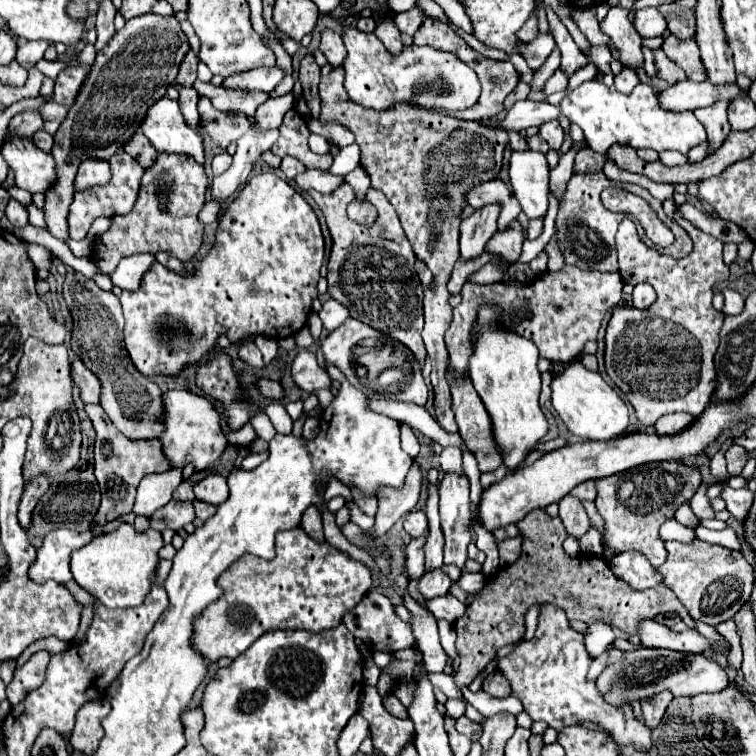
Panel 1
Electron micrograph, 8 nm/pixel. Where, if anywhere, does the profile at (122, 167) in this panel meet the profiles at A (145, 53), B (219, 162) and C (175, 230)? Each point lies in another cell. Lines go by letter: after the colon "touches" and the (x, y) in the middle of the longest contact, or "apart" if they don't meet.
A: touches (67, 215)
B: apart
C: touches (136, 199)

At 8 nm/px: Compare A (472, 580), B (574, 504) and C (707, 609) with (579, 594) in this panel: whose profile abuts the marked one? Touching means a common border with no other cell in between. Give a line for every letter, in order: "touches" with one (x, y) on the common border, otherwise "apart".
A: touches (482, 587)
B: touches (563, 525)
C: touches (679, 600)

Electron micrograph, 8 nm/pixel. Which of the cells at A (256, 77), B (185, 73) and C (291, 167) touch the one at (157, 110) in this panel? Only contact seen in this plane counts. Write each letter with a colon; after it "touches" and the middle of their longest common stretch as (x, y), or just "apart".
A: apart
B: apart
C: apart

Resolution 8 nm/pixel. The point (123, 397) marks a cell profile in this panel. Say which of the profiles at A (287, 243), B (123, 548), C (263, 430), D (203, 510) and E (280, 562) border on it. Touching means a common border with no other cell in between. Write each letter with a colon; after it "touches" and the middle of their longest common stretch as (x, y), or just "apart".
A: touches (124, 342)
B: apart
C: apart
D: apart
E: apart

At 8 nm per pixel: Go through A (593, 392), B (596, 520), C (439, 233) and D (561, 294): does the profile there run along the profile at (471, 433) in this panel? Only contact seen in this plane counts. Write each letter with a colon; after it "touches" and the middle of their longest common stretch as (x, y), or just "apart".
A: apart
B: apart
C: touches (451, 401)
D: touches (454, 378)

